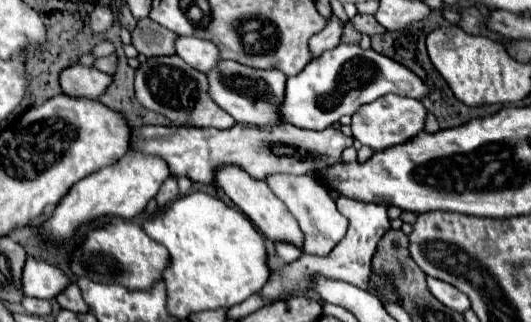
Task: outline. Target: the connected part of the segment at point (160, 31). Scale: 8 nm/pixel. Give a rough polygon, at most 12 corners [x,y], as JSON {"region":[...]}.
{"region":[[143,18],[131,44],[143,56],[175,54],[175,32]]}

